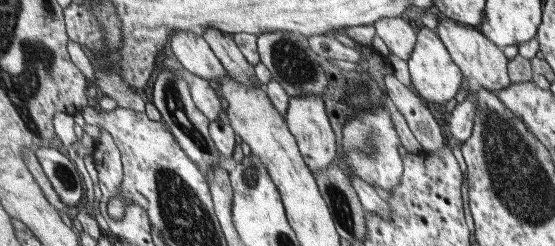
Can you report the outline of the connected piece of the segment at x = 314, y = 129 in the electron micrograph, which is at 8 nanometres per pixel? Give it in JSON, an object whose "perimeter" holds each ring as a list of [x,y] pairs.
{"perimeter":[[[309,93],[302,97],[291,97],[290,107],[285,117],[289,123],[290,131],[293,132],[299,143],[306,163],[313,172],[319,171],[319,169],[328,169],[337,161],[339,155],[338,135],[331,124],[322,95]]]}

